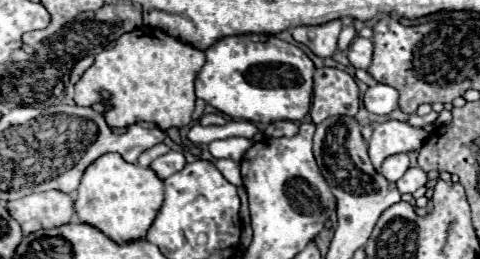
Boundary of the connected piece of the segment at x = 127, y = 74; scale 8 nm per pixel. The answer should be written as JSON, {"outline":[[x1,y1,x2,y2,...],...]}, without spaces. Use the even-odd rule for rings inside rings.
{"outline":[[142,27,136,29,134,33,126,33,119,37,110,46,107,46,102,53,96,55,94,65,84,73,82,81,74,85,74,101,76,105,94,105,94,103,110,103,112,109,106,111,106,121,110,127,128,127,136,121,148,121,156,123,162,131,168,127,186,127,192,123,192,111,194,111,194,79,198,71,204,65,204,53,196,47,184,45,178,39,170,37,168,33,152,27],[106,89,112,93,110,99,100,99,98,91]]}

